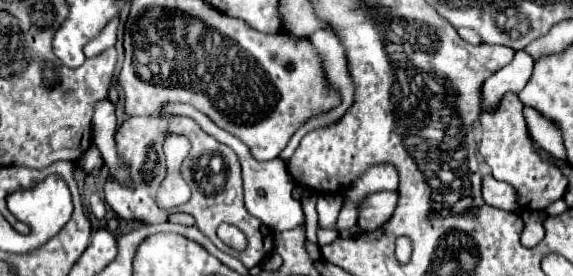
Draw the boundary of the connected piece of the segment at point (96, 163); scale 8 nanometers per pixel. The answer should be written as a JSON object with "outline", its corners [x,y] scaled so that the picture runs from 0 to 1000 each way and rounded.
{"outline":[[[162,522],[155,529],[155,543],[141,565],[138,601],[141,601],[152,630],[159,630],[162,616],[169,616],[169,609],[180,601],[180,572],[176,572],[176,551],[169,543],[169,529],[162,529]]]}

